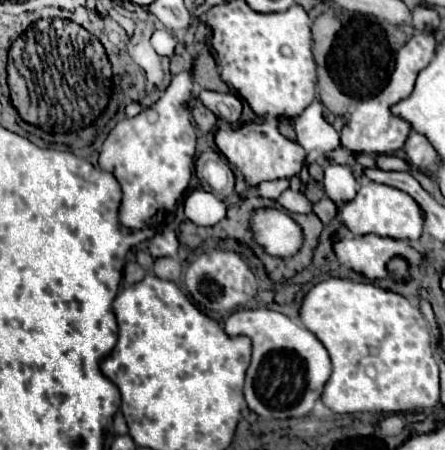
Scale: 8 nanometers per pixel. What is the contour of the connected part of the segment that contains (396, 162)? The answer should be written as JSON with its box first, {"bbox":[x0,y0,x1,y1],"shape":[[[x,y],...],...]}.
{"bbox":[377,156,411,170],"shape":[[[377,156],[377,168],[379,170],[411,170],[409,160],[399,156]]]}

